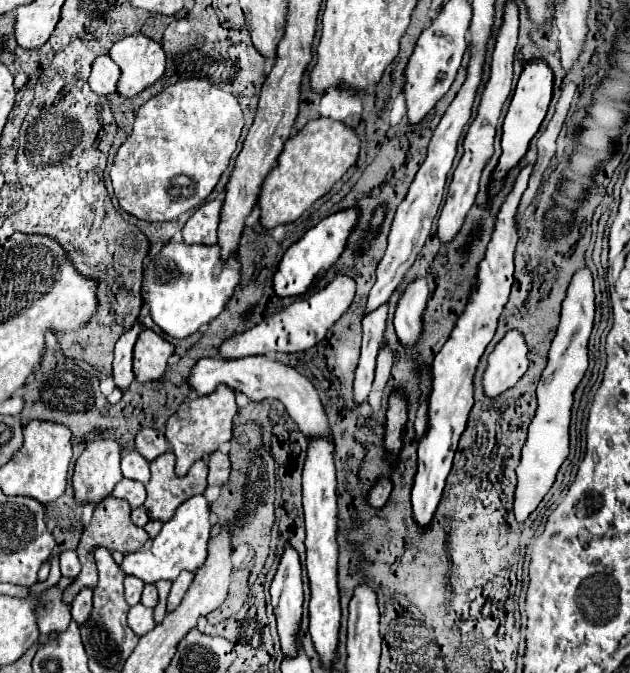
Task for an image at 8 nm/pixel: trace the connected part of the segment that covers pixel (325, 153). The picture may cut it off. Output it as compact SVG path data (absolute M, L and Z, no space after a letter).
M316 118L308 122L296 136L290 136L278 158L276 168L266 176L258 206L262 208L262 226L274 228L298 220L318 198L328 194L332 186L356 164L360 154L360 138L352 126L332 118Z

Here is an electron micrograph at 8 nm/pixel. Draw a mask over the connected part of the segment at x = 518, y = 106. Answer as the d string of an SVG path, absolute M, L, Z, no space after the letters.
M528 62L526 64L526 68L518 80L518 86L514 90L504 126L502 126L502 156L498 160L498 166L492 172L492 180L488 186L488 200L492 200L496 194L502 192L506 176L510 174L510 170L514 170L520 164L520 160L526 156L530 140L538 132L538 128L540 128L540 124L548 112L548 104L552 100L552 78L554 78L552 70L544 62L534 62L534 64Z

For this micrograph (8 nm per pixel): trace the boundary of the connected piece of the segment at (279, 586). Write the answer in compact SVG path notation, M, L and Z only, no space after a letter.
M286 542L282 560L272 580L272 606L278 620L278 634L284 656L294 656L294 636L300 628L304 592L302 592L302 566L296 548Z

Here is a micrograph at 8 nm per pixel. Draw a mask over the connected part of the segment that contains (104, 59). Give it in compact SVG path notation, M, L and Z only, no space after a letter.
M106 54L106 56L98 56L92 64L92 74L88 78L88 84L92 88L92 92L96 94L112 94L116 92L116 82L120 78L120 68L114 64L114 60Z

